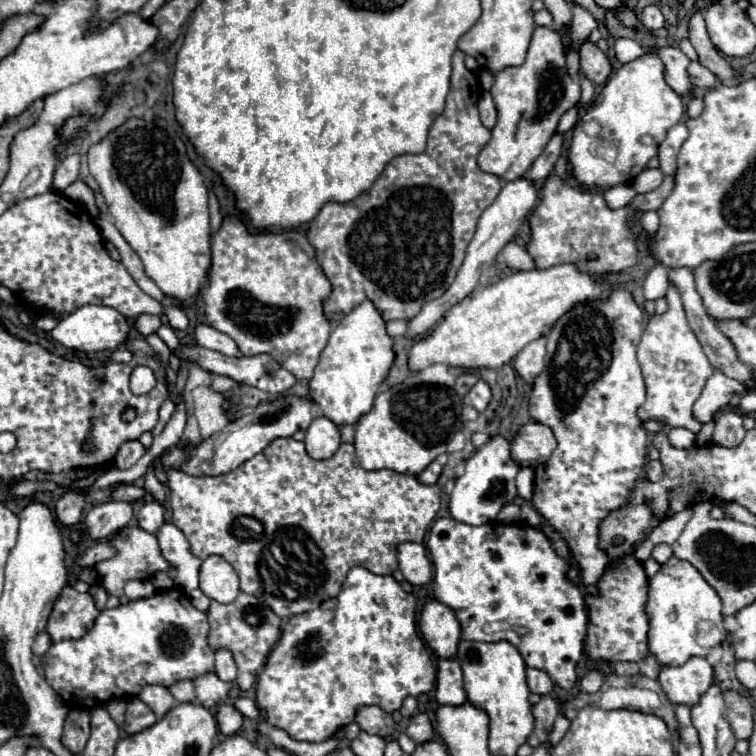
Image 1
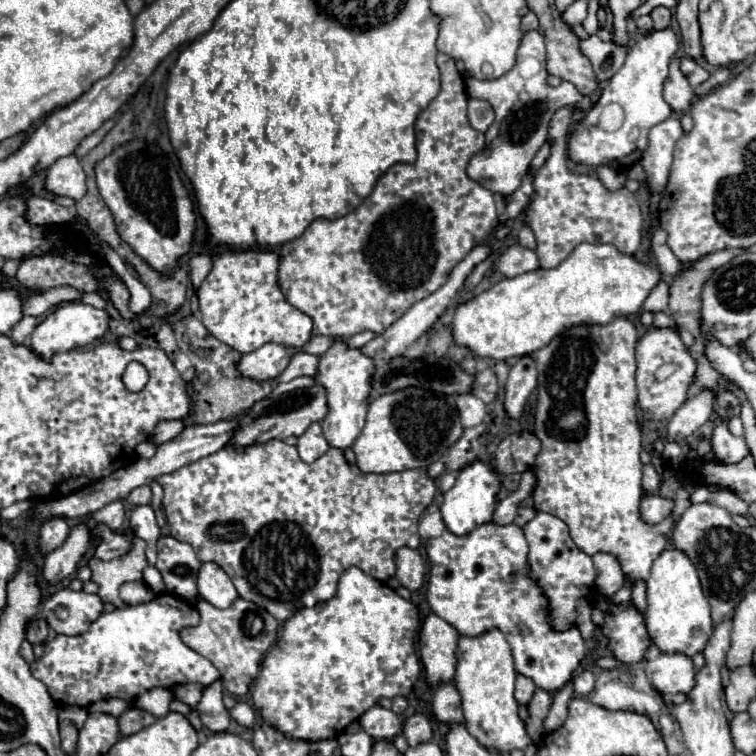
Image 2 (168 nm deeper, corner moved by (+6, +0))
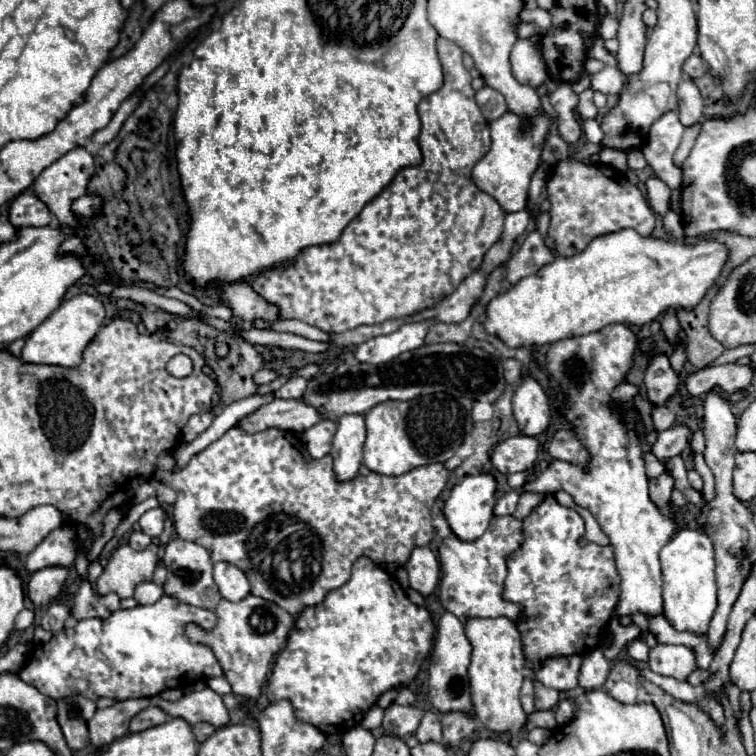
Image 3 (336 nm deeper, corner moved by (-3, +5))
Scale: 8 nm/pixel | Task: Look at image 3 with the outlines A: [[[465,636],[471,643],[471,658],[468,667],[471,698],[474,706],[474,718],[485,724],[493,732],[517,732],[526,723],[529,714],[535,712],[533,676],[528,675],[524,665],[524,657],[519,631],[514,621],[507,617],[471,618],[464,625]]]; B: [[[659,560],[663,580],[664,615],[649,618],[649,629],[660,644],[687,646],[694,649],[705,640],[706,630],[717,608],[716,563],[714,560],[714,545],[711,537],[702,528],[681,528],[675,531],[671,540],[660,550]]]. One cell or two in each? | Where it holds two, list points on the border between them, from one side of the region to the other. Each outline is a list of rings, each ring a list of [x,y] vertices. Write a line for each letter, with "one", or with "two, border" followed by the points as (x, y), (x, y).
A: two, border (528, 675), (523, 679), (519, 691), (519, 701), (522, 710), (527, 715)
B: two, border (664, 615), (678, 630), (693, 631), (703, 635)

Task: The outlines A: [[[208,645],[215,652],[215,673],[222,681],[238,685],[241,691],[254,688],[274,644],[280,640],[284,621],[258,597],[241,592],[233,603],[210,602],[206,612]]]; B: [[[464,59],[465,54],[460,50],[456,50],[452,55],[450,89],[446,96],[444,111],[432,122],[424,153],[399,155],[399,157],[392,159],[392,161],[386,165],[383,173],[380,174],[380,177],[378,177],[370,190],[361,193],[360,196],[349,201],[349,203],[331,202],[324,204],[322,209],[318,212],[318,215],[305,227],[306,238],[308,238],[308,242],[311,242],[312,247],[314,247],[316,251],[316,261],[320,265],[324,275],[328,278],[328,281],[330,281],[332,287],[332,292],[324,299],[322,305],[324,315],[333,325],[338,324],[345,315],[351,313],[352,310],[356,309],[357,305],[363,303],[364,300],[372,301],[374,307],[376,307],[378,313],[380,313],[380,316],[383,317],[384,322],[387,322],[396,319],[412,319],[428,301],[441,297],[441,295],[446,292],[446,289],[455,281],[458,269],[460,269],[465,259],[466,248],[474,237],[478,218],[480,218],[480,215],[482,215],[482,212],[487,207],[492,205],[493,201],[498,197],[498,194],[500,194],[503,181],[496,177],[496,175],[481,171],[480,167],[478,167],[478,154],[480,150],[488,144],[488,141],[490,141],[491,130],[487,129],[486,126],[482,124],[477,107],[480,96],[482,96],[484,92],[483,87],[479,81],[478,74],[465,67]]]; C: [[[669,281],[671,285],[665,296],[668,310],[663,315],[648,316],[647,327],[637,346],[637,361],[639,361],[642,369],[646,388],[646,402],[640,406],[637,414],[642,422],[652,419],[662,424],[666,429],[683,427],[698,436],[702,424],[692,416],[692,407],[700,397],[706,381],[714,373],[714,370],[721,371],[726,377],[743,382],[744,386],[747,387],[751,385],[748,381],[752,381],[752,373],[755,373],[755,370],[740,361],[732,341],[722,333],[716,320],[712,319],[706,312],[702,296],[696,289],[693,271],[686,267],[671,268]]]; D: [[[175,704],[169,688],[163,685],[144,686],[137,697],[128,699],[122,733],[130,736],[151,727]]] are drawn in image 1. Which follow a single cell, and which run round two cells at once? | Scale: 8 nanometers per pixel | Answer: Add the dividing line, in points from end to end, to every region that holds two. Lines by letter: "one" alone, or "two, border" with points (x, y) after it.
A: two, border (214, 651), (218, 648), (225, 648), (231, 654), (236, 667), (235, 683)
B: one
C: two, border (671, 284), (679, 292), (689, 327), (714, 369)
D: two, border (136, 697), (148, 707), (158, 718)

